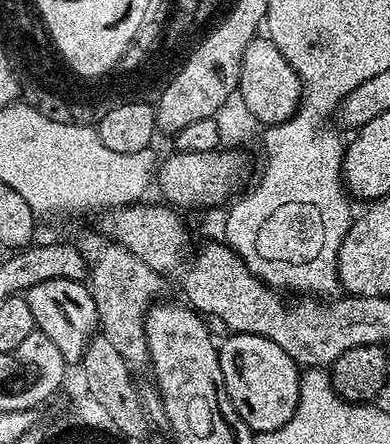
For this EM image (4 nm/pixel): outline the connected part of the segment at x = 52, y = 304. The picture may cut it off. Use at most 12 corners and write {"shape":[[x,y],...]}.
{"shape":[[48,280],[24,297],[37,331],[78,365],[99,328],[79,280]]}

